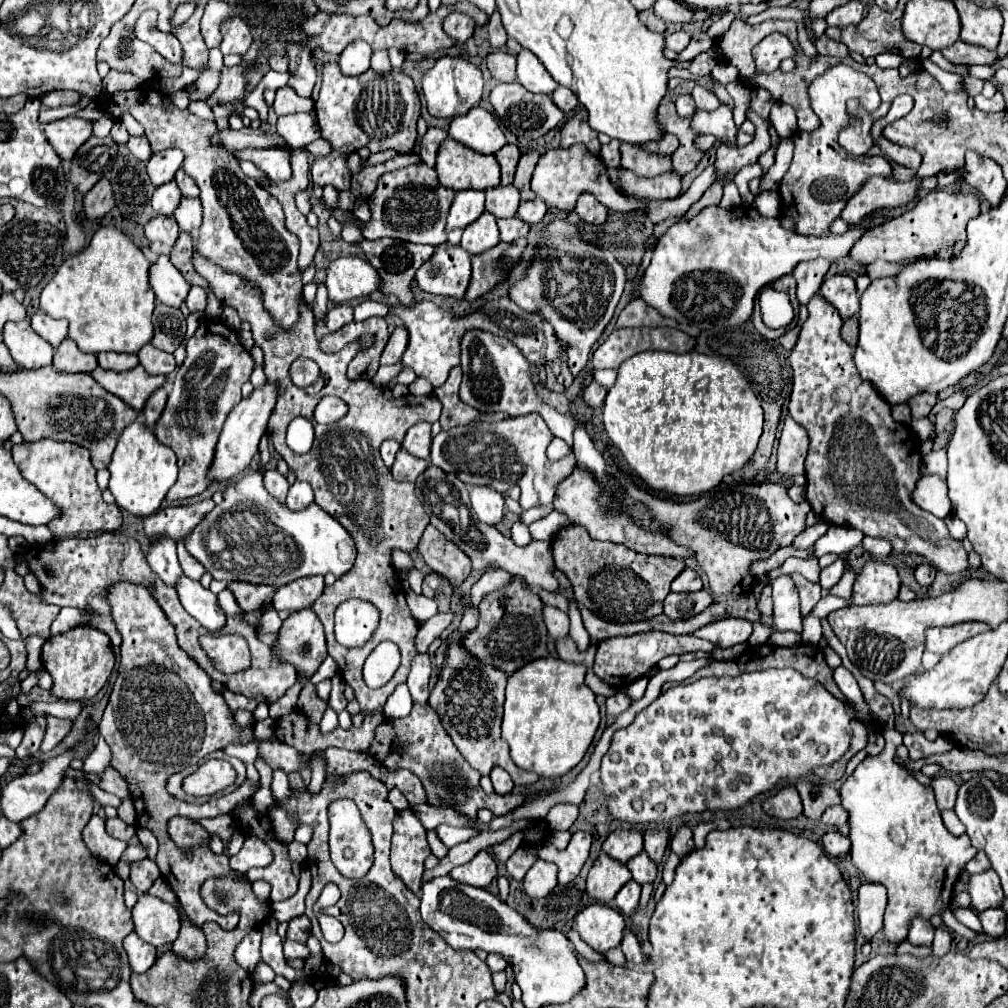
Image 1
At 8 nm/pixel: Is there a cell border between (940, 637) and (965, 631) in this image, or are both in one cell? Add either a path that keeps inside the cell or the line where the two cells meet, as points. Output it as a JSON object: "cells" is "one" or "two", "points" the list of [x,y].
{"cells":"one","points":[[952,638]]}

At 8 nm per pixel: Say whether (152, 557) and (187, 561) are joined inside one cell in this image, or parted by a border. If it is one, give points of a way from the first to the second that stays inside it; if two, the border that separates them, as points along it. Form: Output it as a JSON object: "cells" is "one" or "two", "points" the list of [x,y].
{"cells":"two","points":[[176,543],[178,561],[182,566],[184,575]]}

